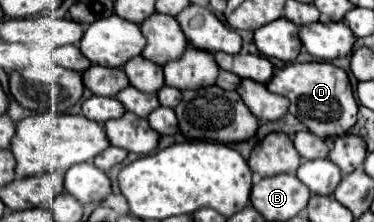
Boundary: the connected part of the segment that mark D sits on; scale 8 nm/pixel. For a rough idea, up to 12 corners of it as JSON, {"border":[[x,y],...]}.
{"border":[[291,62],[267,82],[321,138],[357,122],[345,70]]}

